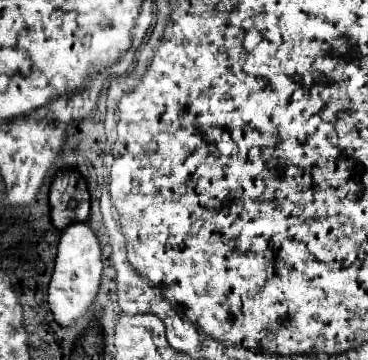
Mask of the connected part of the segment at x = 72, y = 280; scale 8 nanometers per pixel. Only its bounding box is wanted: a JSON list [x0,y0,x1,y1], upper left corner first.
[49,223,101,325]

